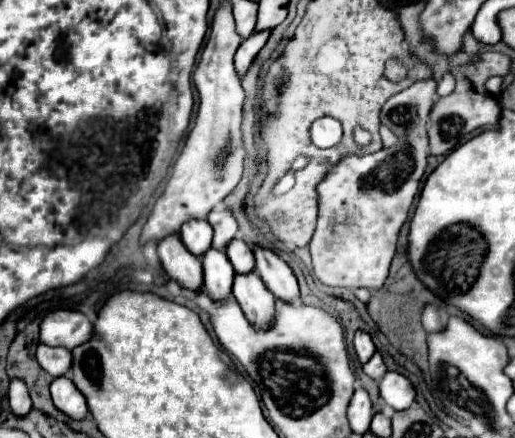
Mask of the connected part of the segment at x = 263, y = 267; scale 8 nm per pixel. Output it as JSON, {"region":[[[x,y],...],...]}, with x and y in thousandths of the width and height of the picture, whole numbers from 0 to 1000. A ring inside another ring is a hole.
{"region":[[[491,562],[495,580],[495,616],[518,648],[518,658],[534,671],[534,680],[565,689],[581,680],[581,653],[561,603],[538,584],[526,566]]]}

